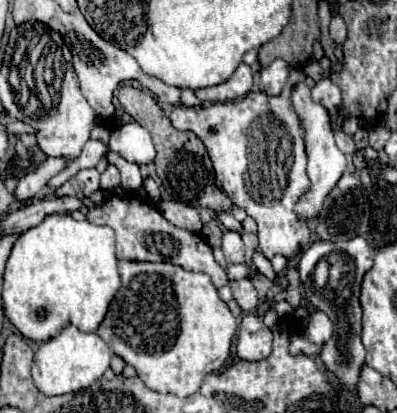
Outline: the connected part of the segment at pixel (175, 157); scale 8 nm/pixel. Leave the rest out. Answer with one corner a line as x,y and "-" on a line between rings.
124,85
120,89
118,99
120,99
124,111
128,115
132,115
144,129
150,131
154,147
158,151
158,155
154,159
156,173
162,179
164,189
166,191
170,189
172,199
176,199
184,205
192,205
192,207
208,207
216,213
230,211
232,201
214,183
214,169
212,169
212,161
208,157
204,143
192,131
176,131
150,93
130,87
130,85

